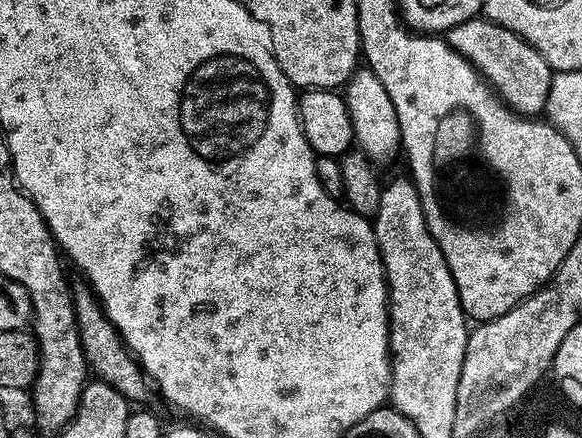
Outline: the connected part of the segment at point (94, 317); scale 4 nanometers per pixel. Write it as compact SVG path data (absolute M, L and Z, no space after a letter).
M75 285L72 293L74 296L74 315L78 325L78 335L82 341L82 351L86 357L87 367L94 370L101 381L112 384L116 392L123 394L131 403L142 404L146 397L152 394L152 386L145 374L142 373L141 366L138 365L137 358L130 353L125 342L118 334L118 329L108 320L108 316L98 303L98 298L94 295L89 285Z

